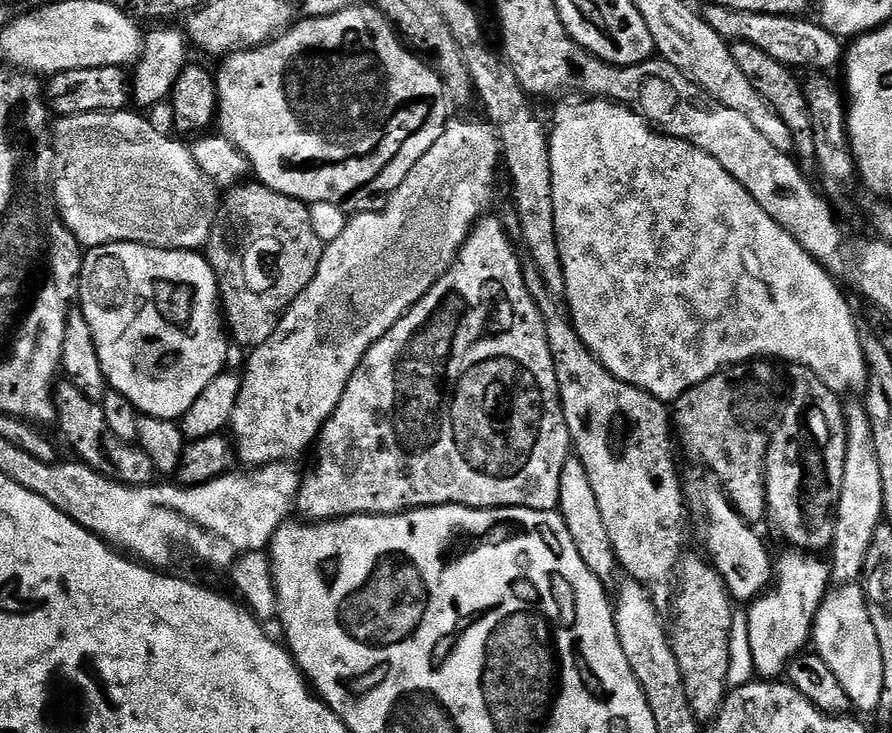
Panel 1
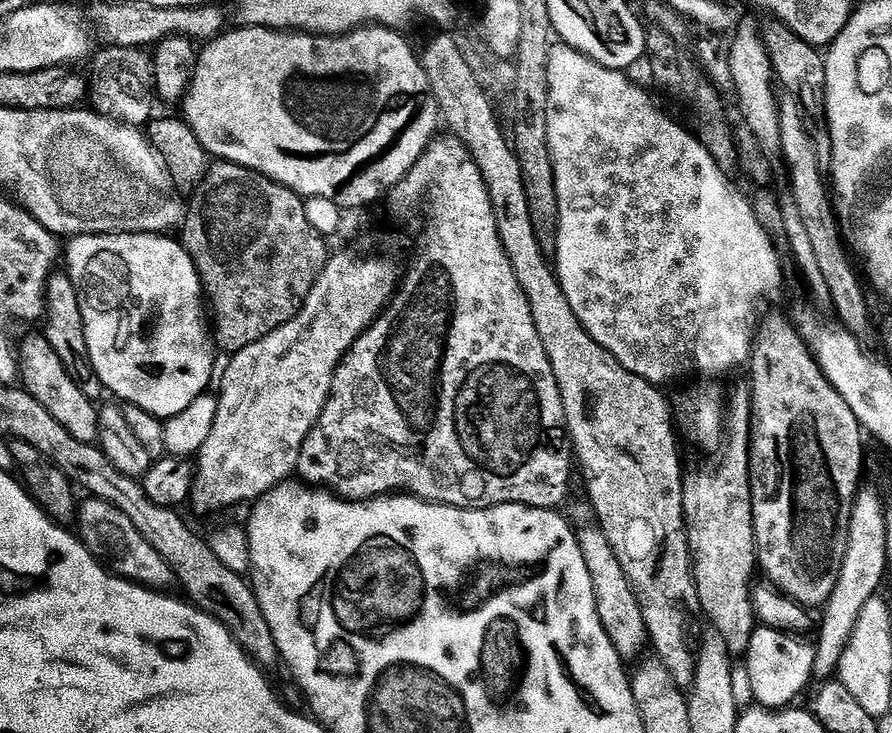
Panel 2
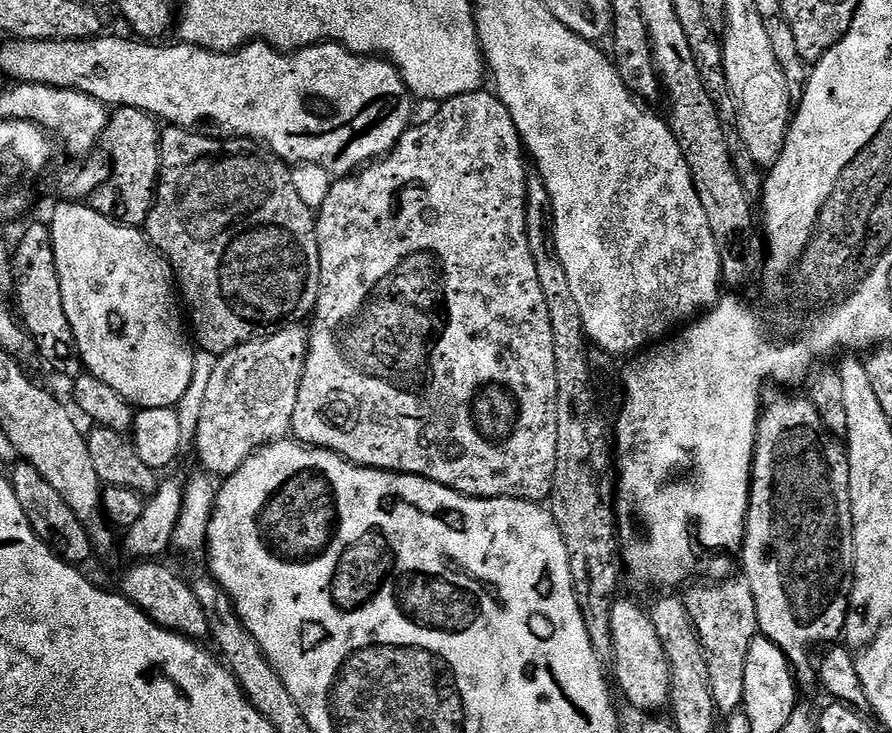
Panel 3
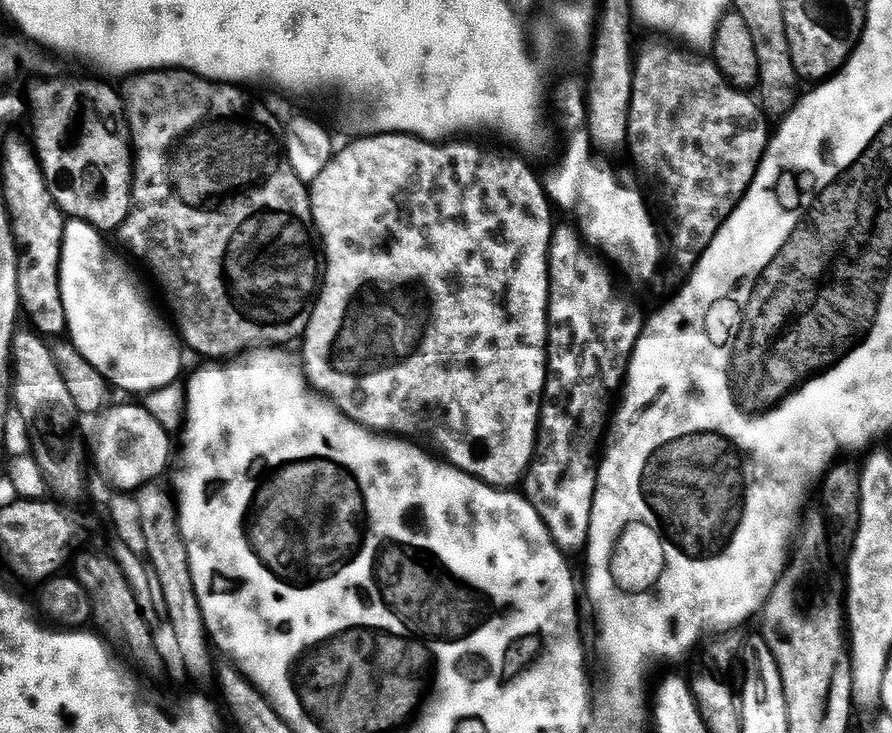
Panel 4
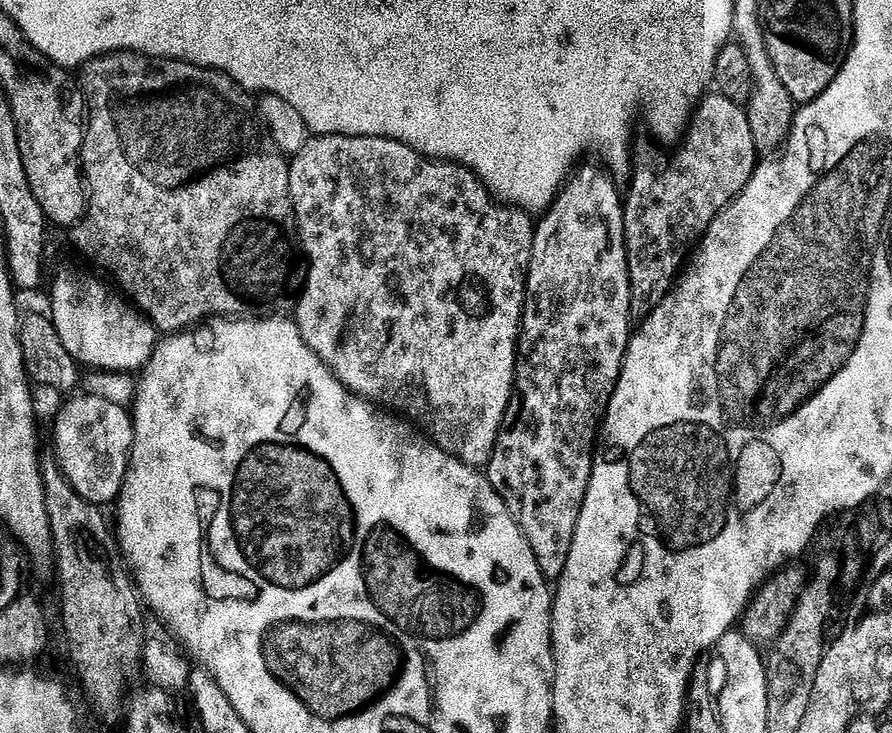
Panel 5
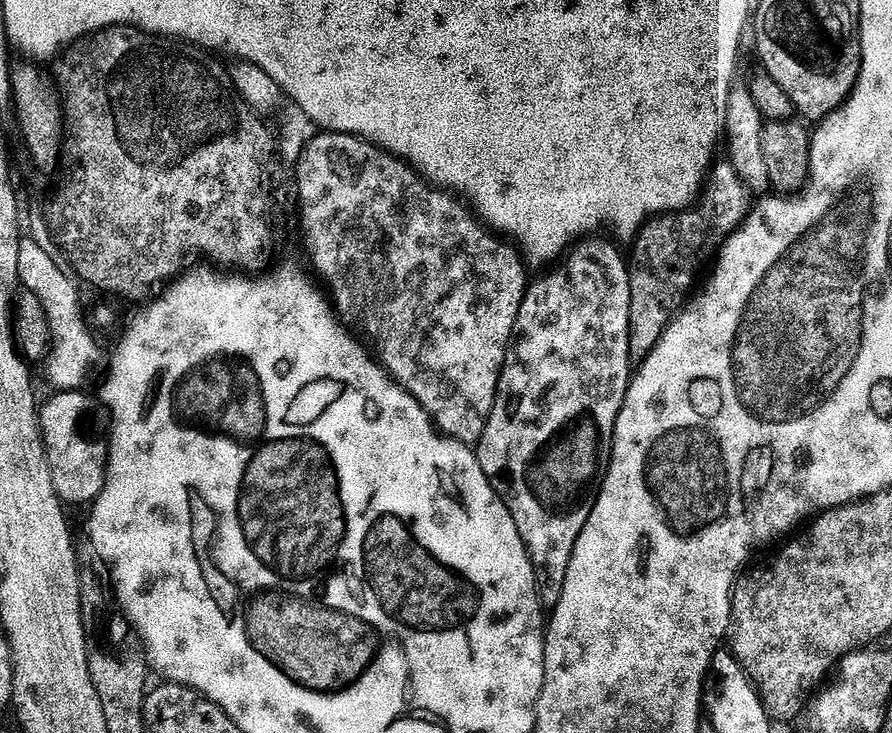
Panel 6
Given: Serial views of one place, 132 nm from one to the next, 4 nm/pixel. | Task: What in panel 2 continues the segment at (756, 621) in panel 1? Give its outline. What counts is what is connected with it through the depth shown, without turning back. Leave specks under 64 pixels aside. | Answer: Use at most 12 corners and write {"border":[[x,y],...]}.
{"border":[[757,627],[746,664],[757,705],[780,710],[810,683],[813,653]]}

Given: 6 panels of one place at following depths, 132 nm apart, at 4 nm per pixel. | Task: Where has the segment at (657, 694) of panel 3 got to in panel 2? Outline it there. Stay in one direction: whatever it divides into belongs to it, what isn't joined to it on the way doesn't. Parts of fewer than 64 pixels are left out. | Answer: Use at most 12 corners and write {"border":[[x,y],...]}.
{"border":[[603,532],[578,539],[621,661],[649,647],[638,598]]}

